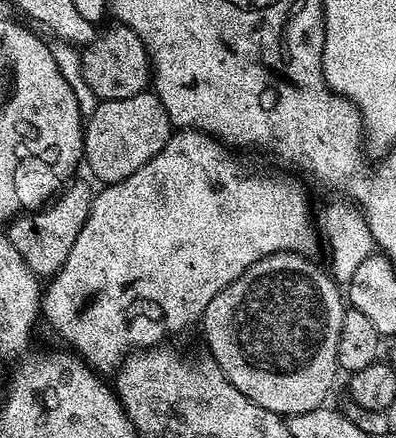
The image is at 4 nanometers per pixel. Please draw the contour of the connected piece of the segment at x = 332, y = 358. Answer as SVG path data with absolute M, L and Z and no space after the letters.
M272 251L269 255L262 255L256 263L249 264L244 271L232 283L222 287L209 301L209 305L204 309L201 316L203 323L203 335L207 338L207 347L210 358L215 360L215 365L223 370L223 375L227 380L245 397L249 397L257 405L269 409L280 417L290 417L309 413L313 409L324 406L328 402L327 394L331 391L331 385L337 376L339 365L339 333L343 324L343 313L345 310L345 295L340 284L326 270L323 271L306 254L298 251Z

